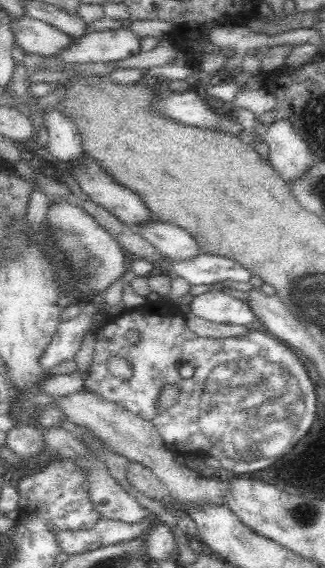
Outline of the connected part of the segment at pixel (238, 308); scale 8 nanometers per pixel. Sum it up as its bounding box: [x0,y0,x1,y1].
[190,290,254,325]

